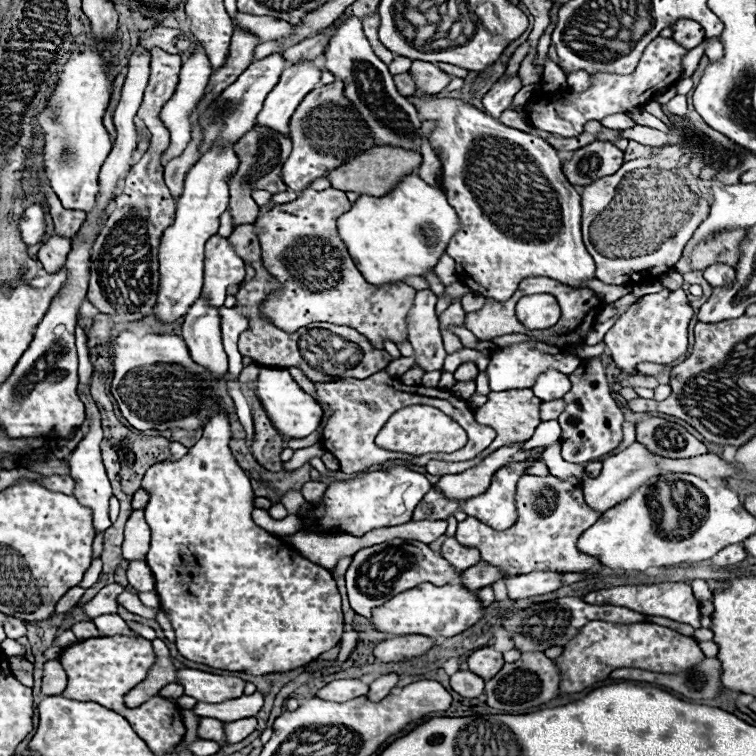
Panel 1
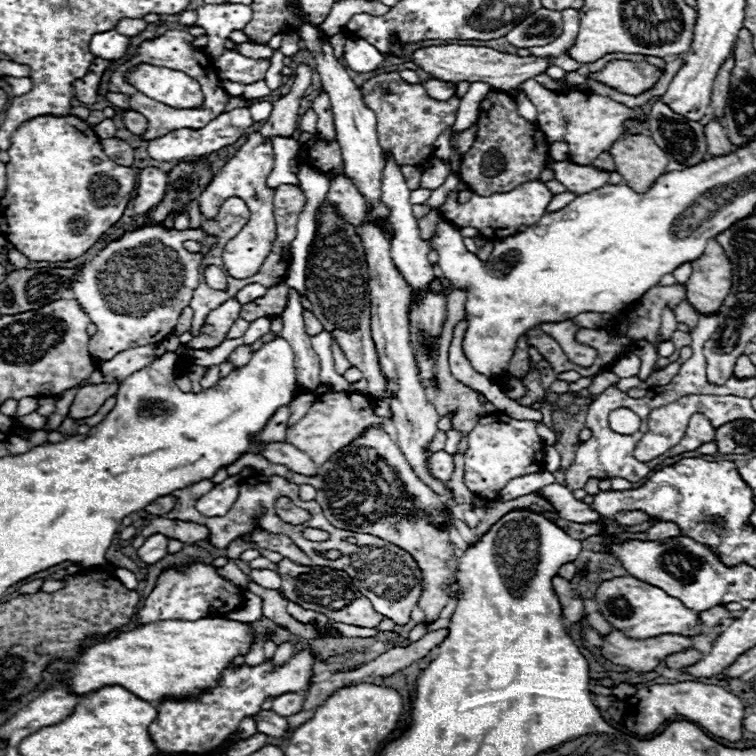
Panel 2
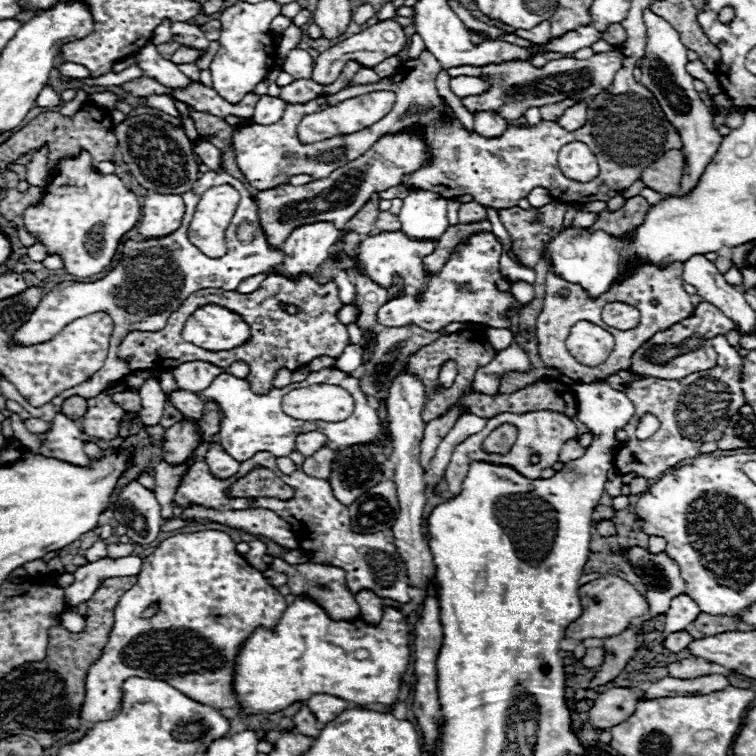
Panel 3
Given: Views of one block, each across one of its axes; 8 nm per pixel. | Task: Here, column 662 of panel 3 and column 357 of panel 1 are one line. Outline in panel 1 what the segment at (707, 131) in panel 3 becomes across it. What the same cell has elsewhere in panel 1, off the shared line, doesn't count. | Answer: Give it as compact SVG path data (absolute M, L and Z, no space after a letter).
M348 18L342 22L342 26L338 26L336 34L330 38L324 58L326 70L330 70L336 78L344 82L344 96L352 100L352 106L356 108L356 112L360 112L360 118L370 128L378 146L394 146L420 152L422 124L418 120L416 108L404 96L398 94L388 66L374 54L358 18Z

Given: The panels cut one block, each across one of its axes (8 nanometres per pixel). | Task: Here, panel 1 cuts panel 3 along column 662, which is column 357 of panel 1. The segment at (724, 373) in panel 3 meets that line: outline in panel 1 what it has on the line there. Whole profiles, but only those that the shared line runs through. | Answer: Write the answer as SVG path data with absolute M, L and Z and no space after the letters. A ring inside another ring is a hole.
M376 372L370 378L364 380L356 380L356 378L344 378L344 380L336 380L336 382L314 382L316 386L316 400L320 404L328 404L332 408L332 416L328 418L324 430L322 430L322 440L320 444L324 446L326 452L334 454L340 460L340 470L346 474L358 474L362 470L366 470L368 466L374 464L382 464L386 460L410 460L416 466L426 466L428 460L448 460L448 462L464 462L464 460L472 460L474 456L478 456L484 448L490 446L490 442L494 440L496 432L484 424L478 424L474 420L474 412L470 408L468 402L456 398L452 392L448 390L440 390L440 388L426 388L426 386L406 386L400 382L400 378L390 376L386 372ZM412 404L428 404L434 406L438 410L442 410L444 414L448 414L450 418L454 418L466 432L468 432L468 446L448 454L448 452L430 452L430 454L422 454L422 456L410 456L404 452L390 452L384 448L378 448L374 444L376 434L380 432L380 428L386 424L386 420L400 408L404 406L412 406Z

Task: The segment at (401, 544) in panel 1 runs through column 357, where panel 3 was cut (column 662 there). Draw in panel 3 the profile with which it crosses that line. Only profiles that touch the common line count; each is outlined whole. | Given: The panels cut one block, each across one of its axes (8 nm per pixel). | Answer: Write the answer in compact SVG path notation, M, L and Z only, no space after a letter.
M644 548L624 550L626 558L634 566L636 574L644 578L646 598L650 604L650 614L664 614L670 608L670 600L682 592L686 592L686 584L680 576L678 566L662 554L650 554Z

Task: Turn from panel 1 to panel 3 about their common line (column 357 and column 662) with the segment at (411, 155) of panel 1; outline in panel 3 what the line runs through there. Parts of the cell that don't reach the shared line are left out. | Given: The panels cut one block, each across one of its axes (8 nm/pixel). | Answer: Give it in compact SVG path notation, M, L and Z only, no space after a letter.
M680 150L666 152L660 160L642 172L642 182L662 194L676 194L684 174L684 156Z

